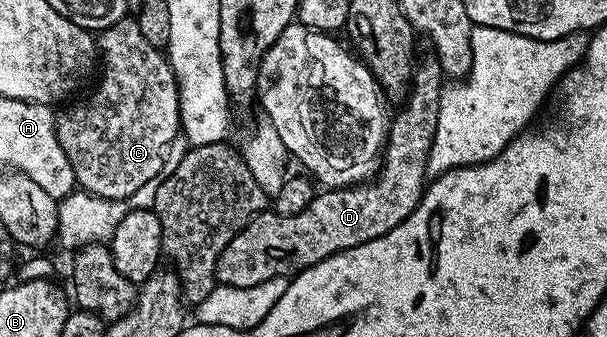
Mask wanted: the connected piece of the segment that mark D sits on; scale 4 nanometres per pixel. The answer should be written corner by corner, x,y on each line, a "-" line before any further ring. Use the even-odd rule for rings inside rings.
421,41
416,44
416,54
420,56
416,60
413,69
413,78
409,85
409,94
405,96
403,102
400,104
401,112
397,116
392,116
391,122
387,127
387,138
383,148
383,162
380,164
379,170
376,172
375,177
370,178
368,181
358,183
351,187
339,187
336,189
325,189
317,193
309,205
301,213
295,213
293,216
278,215
273,209
266,209
260,215
256,215
243,230
235,233
235,237
231,237
231,241
227,245
227,249
223,249
223,253
219,253
217,258
217,277
216,282
223,287
250,287
251,285
259,285
259,281
271,281
271,277
292,277
297,275
300,271
306,271
309,267
314,267
319,261
323,261
327,257
331,257
340,251
346,251
352,247
363,245
367,241
375,241
375,237
383,237
383,233
387,233
391,229
395,229
395,225
399,225
404,221
409,214
419,205
421,194
425,191
427,186
427,172
425,169
425,162
429,159
429,150
433,144
435,137
435,125
437,124
437,117
439,115
439,101
441,100
441,93
443,90
443,72
441,70
441,63
436,55
430,53
431,48
428,42

